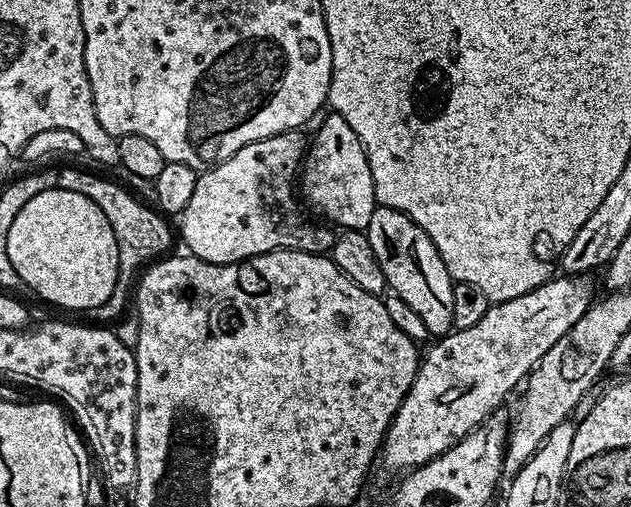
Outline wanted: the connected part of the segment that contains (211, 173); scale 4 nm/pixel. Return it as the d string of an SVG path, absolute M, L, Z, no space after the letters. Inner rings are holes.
M290 129L277 135L269 135L269 139L257 139L257 143L241 147L241 151L229 155L229 159L217 161L200 172L197 188L193 190L189 207L185 207L180 220L183 222L179 225L180 231L183 232L183 241L187 244L186 252L190 256L200 257L203 261L218 265L237 265L251 257L278 249L330 254L335 245L336 230L326 224L314 225L299 210L297 174L305 156L303 135L300 130Z

